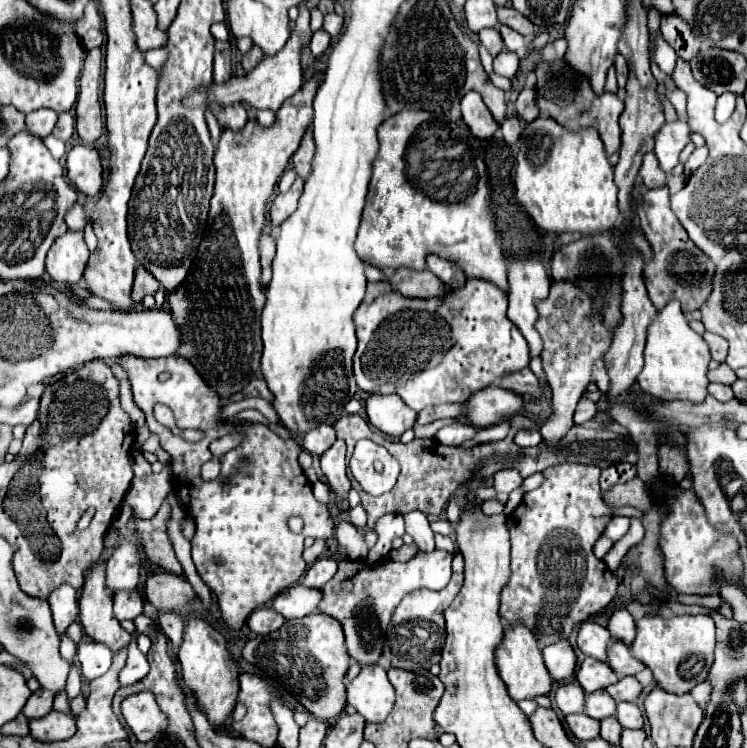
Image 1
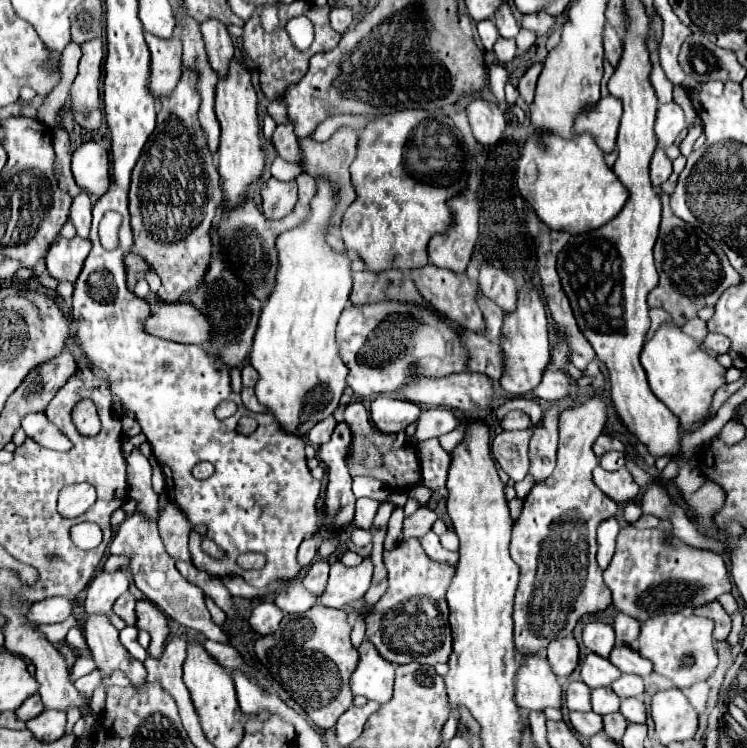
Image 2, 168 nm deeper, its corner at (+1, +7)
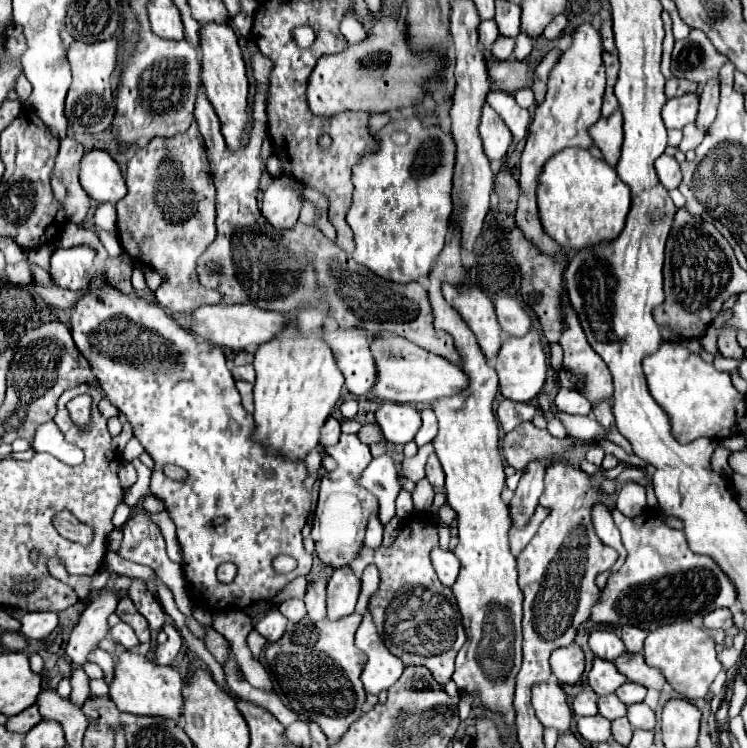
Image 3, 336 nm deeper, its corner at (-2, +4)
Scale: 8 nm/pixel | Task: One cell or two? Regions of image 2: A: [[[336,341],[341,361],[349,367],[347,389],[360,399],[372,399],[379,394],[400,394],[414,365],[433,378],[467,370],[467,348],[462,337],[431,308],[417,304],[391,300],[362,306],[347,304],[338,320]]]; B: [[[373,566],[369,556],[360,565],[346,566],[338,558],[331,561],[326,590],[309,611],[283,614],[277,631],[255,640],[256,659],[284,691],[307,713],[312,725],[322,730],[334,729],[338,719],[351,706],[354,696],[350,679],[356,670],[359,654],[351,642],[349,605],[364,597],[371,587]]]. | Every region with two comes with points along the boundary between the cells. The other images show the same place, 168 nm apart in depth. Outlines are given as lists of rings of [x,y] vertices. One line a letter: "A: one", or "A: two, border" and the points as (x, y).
A: one
B: two, border (318, 602), (326, 606), (346, 609), (348, 611)

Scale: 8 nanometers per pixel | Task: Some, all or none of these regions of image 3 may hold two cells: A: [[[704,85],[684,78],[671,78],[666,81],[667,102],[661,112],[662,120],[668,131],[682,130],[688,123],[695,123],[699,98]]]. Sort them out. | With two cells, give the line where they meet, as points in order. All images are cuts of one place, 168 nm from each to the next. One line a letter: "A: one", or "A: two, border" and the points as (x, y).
A: two, border (697, 95), (685, 93), (682, 96), (668, 99)

